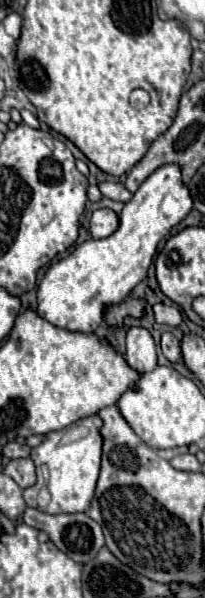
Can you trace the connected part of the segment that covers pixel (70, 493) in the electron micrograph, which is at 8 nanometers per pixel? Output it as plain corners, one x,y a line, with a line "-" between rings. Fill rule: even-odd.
89,416
75,426
63,428
59,432
51,432
45,442
35,446
31,450
31,460
37,466
37,484
23,490
23,498
27,506
39,508
37,496
43,486
47,486
51,500
45,508
39,508
47,514
63,514
63,512
87,512
95,494
97,478
99,478
99,468
101,468
101,450
103,450
103,436
101,436
103,420
99,416
-
73,428
87,428
87,436
79,440
69,440
69,432

